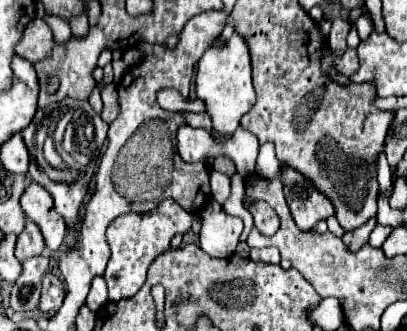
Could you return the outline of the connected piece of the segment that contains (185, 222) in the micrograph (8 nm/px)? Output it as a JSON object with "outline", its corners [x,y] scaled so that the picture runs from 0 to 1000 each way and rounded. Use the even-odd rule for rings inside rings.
{"outline":[[[403,601],[369,644],[310,644],[280,662],[265,686],[265,740],[275,752],[275,776],[265,789],[256,843],[265,861],[265,909],[290,909],[300,897],[324,897],[359,849],[359,819],[369,795],[413,758],[418,722],[432,704],[457,704],[472,686],[472,650],[452,637],[428,601]]]}

